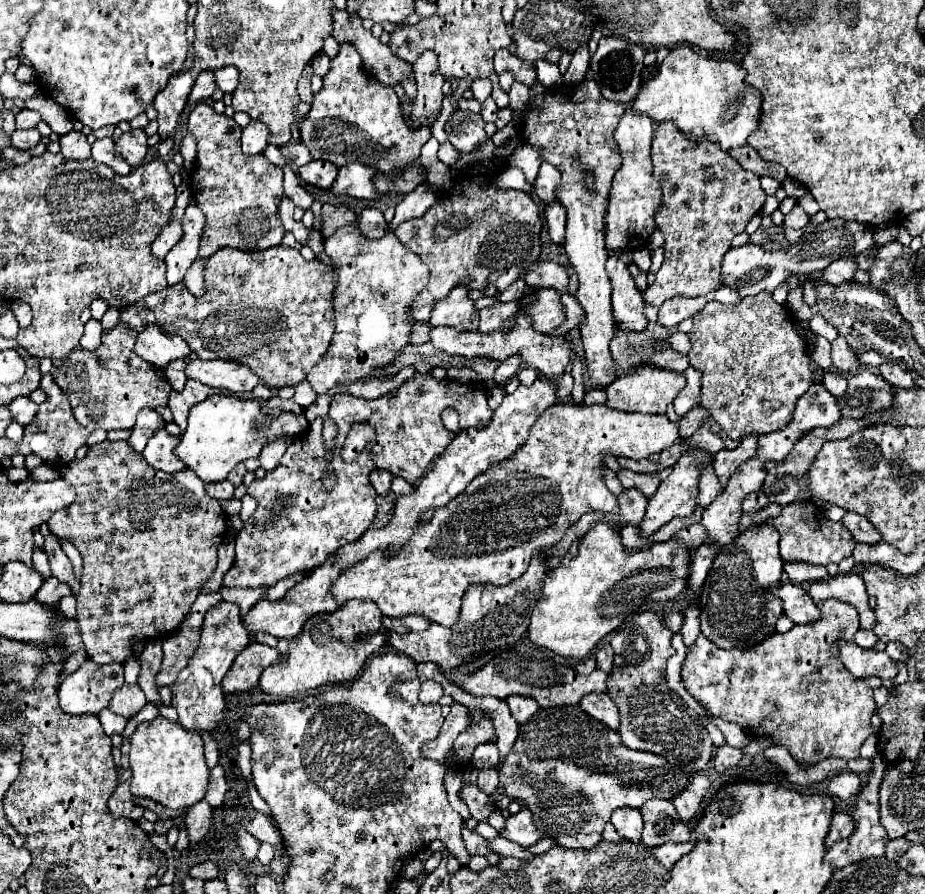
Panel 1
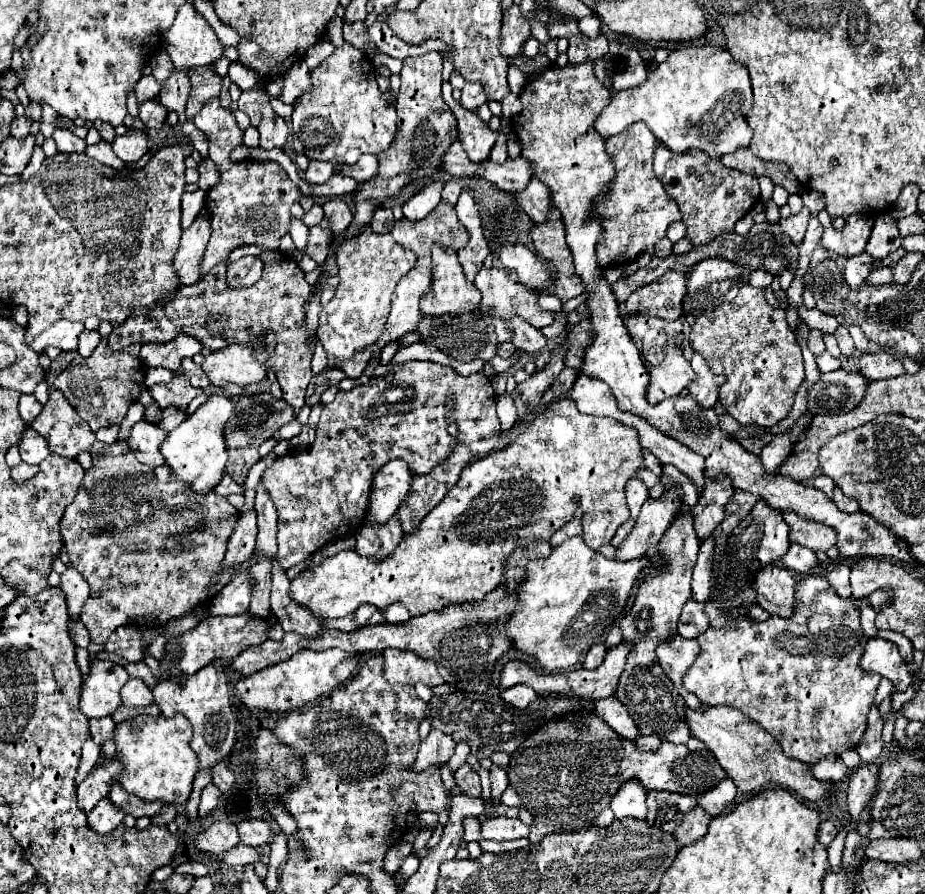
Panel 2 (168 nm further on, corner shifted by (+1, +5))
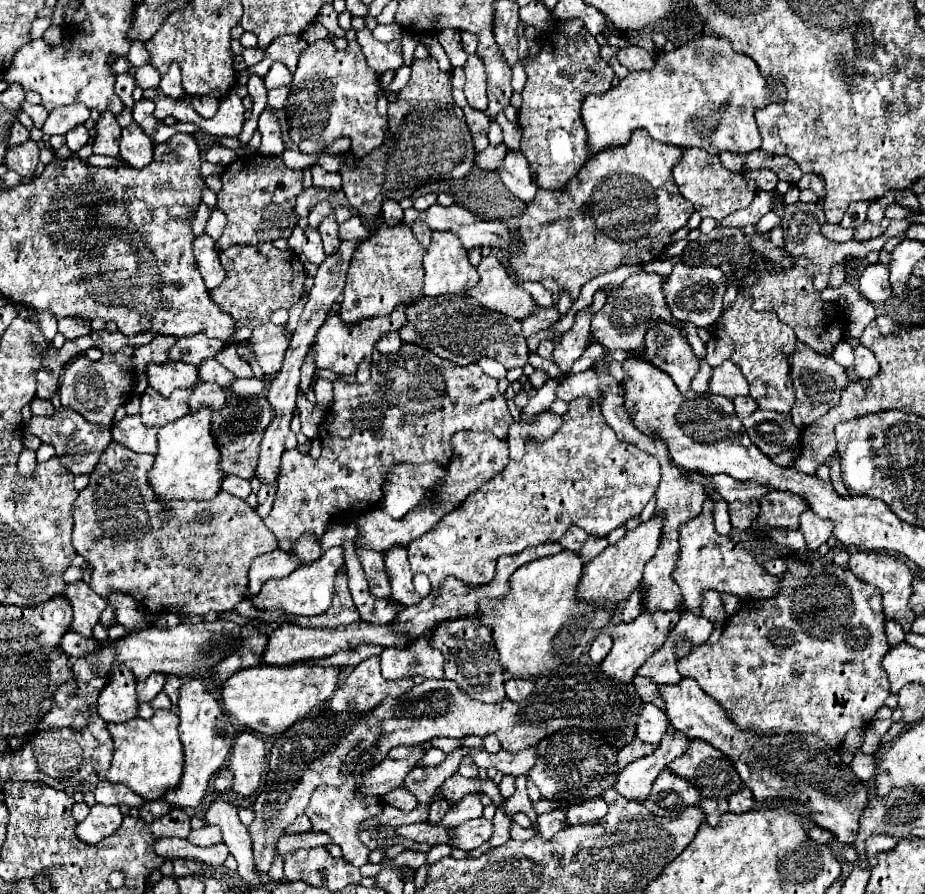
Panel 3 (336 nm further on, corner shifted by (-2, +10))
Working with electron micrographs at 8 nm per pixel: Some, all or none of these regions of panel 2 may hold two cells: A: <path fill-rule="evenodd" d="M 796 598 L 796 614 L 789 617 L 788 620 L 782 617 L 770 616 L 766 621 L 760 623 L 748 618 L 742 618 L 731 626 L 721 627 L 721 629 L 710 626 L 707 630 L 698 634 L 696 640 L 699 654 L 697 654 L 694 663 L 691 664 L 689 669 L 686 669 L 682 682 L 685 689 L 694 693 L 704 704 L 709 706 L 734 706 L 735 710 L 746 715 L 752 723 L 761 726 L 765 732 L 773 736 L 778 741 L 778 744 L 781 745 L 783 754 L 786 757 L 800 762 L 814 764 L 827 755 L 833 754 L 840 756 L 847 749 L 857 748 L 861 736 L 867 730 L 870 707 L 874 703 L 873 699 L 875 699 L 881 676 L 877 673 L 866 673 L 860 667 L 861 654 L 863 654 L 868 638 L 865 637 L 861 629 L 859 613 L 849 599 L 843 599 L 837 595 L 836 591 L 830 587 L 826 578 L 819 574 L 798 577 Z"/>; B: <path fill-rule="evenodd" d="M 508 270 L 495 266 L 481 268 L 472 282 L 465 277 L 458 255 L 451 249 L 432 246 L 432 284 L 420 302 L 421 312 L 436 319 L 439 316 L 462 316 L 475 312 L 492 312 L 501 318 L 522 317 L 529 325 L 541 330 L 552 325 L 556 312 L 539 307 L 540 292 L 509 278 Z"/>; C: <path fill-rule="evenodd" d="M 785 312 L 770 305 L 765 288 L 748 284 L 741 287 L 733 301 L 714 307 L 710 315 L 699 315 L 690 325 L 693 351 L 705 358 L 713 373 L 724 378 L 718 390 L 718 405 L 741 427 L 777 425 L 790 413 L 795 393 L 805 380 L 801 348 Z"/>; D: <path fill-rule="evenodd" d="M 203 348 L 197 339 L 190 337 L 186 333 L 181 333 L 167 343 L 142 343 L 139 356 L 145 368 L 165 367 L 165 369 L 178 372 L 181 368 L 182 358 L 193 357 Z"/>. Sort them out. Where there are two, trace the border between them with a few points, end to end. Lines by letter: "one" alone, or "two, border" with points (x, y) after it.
A: one
B: two, border (473, 282), (481, 295), (479, 310)
C: one
D: one

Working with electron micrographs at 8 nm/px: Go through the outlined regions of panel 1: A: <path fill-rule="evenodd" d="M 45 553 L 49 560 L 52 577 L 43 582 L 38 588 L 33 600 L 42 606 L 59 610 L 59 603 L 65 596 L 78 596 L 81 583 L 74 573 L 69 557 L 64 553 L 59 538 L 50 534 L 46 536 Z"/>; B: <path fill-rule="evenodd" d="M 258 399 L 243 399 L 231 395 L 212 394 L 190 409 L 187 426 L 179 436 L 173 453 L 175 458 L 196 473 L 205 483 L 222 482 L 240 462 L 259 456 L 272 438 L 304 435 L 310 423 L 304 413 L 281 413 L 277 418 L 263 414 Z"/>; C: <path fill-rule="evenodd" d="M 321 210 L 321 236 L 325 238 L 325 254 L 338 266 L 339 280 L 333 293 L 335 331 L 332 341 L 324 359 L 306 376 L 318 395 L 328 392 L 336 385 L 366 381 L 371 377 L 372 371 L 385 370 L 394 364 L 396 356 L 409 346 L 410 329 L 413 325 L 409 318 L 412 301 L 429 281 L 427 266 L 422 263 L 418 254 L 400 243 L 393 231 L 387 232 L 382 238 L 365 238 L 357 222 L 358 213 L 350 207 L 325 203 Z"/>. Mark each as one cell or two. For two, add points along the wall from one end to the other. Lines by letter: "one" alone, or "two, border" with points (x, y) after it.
A: two, border (52, 577), (63, 581), (70, 588), (71, 594)
B: one
C: two, border (356, 221), (354, 220), (349, 224), (342, 225), (325, 239)

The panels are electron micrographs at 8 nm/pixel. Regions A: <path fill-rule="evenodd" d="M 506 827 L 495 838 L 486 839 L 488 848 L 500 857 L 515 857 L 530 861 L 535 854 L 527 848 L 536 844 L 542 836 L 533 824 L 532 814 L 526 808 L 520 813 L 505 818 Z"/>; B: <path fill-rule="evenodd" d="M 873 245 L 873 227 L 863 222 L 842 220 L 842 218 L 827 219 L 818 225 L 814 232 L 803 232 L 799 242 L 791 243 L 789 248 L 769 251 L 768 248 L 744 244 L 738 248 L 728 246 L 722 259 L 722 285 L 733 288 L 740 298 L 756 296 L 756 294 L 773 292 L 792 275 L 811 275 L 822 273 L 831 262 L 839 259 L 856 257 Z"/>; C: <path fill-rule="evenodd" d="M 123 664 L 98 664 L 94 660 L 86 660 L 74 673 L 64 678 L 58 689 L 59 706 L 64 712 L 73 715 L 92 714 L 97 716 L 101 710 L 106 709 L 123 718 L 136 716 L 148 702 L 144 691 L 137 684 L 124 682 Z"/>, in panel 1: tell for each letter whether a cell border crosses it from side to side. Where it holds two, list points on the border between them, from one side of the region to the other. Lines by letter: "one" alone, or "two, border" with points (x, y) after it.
A: two, border (500, 835), (513, 841), (526, 849)
B: one
C: two, border (125, 683), (113, 692), (107, 706)

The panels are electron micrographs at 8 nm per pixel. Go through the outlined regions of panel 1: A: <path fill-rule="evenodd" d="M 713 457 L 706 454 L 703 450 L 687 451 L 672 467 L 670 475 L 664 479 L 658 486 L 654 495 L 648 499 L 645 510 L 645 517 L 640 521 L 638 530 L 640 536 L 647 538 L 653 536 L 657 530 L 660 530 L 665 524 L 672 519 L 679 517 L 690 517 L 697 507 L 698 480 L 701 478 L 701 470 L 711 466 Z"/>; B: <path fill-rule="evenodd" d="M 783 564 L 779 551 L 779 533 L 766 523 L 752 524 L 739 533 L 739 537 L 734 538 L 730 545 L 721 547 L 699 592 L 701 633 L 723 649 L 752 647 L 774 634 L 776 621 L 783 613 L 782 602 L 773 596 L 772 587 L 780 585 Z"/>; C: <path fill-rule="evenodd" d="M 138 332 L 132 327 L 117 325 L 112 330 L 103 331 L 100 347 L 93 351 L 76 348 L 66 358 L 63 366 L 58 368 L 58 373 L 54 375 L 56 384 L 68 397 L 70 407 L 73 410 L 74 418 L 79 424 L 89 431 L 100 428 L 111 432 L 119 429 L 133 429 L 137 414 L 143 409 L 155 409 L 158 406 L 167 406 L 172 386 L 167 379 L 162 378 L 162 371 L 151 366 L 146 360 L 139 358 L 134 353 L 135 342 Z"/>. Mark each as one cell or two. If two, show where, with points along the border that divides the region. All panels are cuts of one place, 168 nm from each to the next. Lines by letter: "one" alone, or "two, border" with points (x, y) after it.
A: one
B: one
C: one

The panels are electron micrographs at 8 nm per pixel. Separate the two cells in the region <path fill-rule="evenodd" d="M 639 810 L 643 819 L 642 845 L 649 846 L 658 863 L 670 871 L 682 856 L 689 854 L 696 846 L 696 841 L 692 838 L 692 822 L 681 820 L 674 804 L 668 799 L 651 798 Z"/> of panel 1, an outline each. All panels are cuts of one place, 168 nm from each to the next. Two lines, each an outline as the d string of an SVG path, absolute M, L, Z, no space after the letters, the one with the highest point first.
M651 798L639 810L643 819L642 845L652 849L667 842L692 839L692 822L681 820L670 800Z
M694 838L686 842L667 842L667 844L662 844L662 846L652 848L651 853L658 860L658 863L663 864L670 871L682 856L689 854L694 849L694 846L696 846Z

